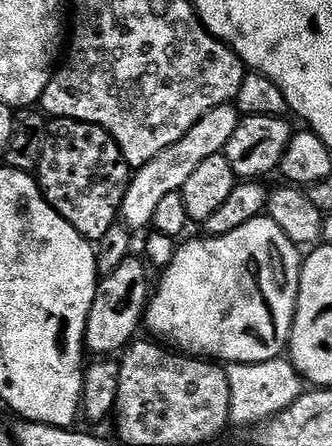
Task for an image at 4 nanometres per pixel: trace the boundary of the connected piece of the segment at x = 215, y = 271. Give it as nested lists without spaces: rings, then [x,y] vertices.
[[[268,215],[251,219],[247,223],[243,223],[243,227],[235,227],[235,231],[231,231],[222,237],[201,235],[198,241],[189,241],[186,245],[182,244],[176,255],[171,259],[169,266],[160,274],[161,282],[158,285],[156,282],[155,288],[152,290],[143,318],[144,328],[146,330],[149,328],[154,333],[150,333],[154,338],[160,339],[166,346],[172,347],[174,350],[190,357],[208,359],[214,363],[228,363],[229,365],[263,363],[280,357],[286,352],[289,332],[293,326],[293,316],[297,306],[297,292],[299,291],[299,279],[301,278],[301,266],[303,264],[302,254],[297,253],[300,253],[298,246],[293,245],[291,239],[287,239],[287,235],[283,235],[283,231],[279,231],[277,224]]]

